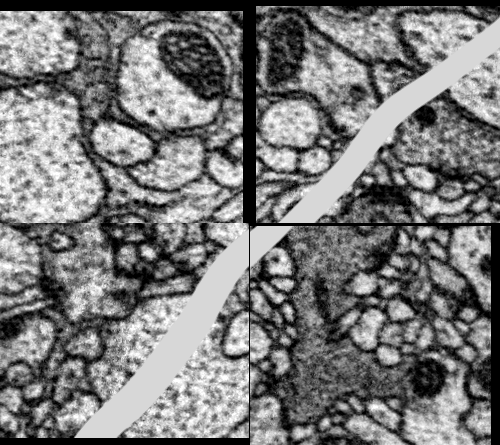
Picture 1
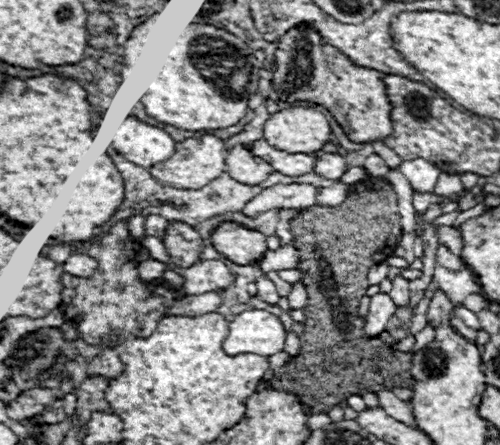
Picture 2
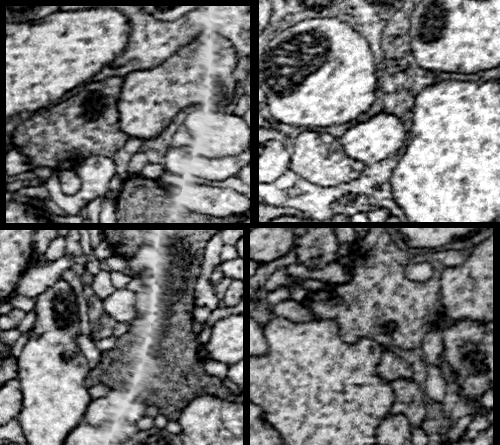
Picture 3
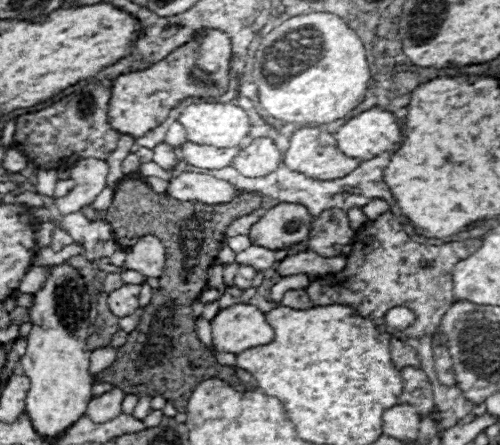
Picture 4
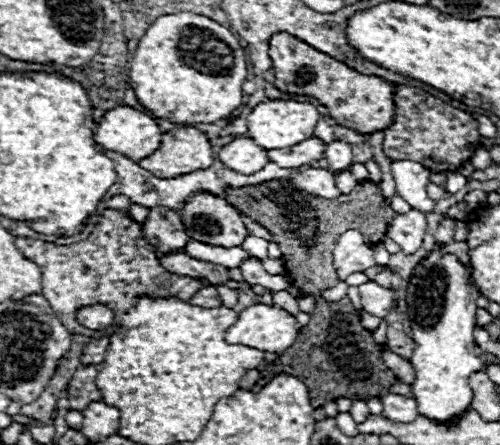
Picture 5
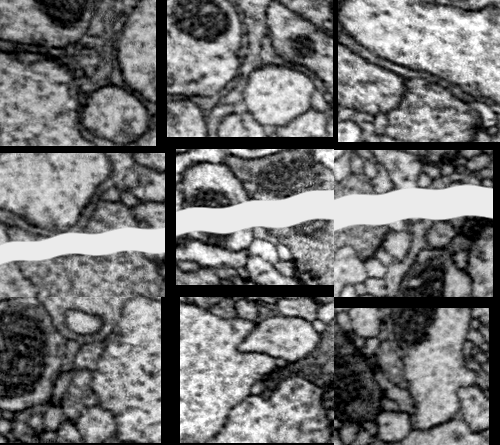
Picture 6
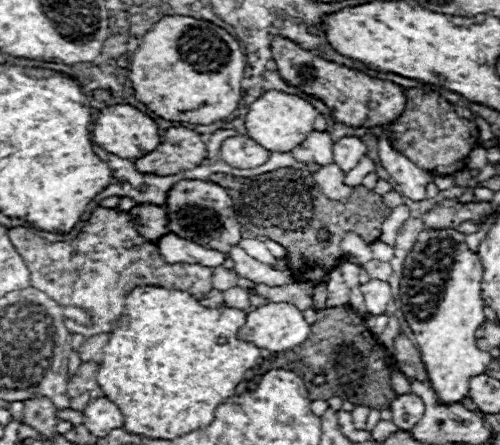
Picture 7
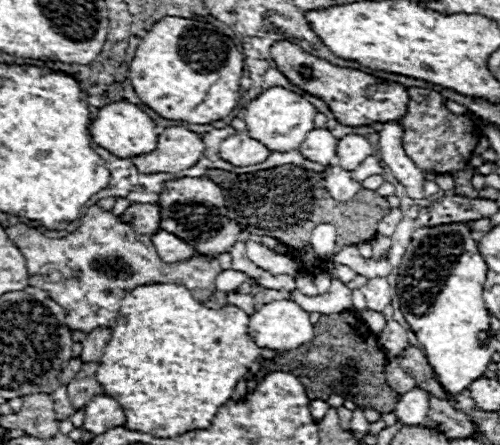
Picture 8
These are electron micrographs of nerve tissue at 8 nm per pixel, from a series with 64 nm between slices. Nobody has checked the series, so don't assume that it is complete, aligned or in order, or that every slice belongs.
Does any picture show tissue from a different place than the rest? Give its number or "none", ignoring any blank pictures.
none

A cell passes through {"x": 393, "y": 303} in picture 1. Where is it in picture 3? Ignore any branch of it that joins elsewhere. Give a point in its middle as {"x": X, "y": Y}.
{"x": 102, "y": 285}

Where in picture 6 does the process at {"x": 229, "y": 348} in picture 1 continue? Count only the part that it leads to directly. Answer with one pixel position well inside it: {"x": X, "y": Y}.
{"x": 290, "y": 338}

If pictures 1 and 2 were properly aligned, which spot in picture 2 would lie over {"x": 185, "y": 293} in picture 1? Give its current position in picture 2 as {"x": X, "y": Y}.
{"x": 203, "y": 314}

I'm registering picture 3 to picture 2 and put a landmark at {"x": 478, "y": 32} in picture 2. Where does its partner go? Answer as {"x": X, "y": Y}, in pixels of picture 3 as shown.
{"x": 29, "y": 32}

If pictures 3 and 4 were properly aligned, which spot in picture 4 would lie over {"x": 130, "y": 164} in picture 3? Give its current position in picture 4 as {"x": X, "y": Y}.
{"x": 124, "y": 163}

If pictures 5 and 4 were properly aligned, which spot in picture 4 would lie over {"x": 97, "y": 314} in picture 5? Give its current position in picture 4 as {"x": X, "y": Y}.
{"x": 402, "y": 314}

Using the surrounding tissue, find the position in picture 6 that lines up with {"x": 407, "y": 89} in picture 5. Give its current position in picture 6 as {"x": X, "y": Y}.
{"x": 410, "y": 80}

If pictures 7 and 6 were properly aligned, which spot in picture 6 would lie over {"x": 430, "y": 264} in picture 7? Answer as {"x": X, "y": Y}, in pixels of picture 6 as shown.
{"x": 424, "y": 276}

